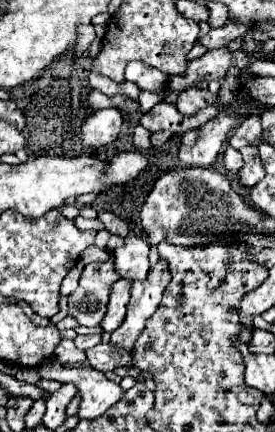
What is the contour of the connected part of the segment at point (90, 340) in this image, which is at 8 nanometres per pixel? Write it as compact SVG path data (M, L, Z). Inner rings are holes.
M78 335L78 337L74 339L76 347L82 349L82 351L86 351L86 349L90 349L90 347L94 347L94 345L98 345L100 341L102 341L100 335Z

